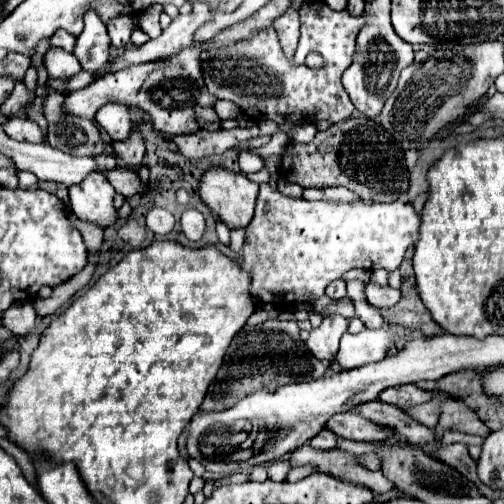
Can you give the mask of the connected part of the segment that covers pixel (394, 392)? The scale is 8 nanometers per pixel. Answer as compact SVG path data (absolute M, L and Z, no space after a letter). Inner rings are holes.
M406 384L406 386L400 386L400 388L388 388L380 394L380 402L394 404L402 410L406 410L410 406L418 406L422 402L428 402L430 398L432 398L432 392L424 392L414 384Z

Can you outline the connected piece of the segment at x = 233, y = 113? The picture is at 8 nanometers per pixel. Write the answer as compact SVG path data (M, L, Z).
M218 100L214 106L214 110L221 120L234 120L240 114L240 109L228 100Z

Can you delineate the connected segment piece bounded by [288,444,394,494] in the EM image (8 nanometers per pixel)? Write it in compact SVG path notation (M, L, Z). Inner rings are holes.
M304 444L292 452L288 462L292 468L310 466L312 472L330 474L330 476L336 476L338 480L352 482L352 484L362 484L364 488L370 488L372 492L378 492L378 494L384 494L390 488L394 488L394 484L388 478L384 478L380 470L376 472L368 470L364 464L360 464L356 454L348 454L342 450L324 452L324 450L312 448L310 444Z

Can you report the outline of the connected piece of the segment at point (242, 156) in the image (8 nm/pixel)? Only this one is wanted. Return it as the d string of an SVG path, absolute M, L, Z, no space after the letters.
M239 152L238 162L240 172L258 172L264 166L264 160L250 152Z

